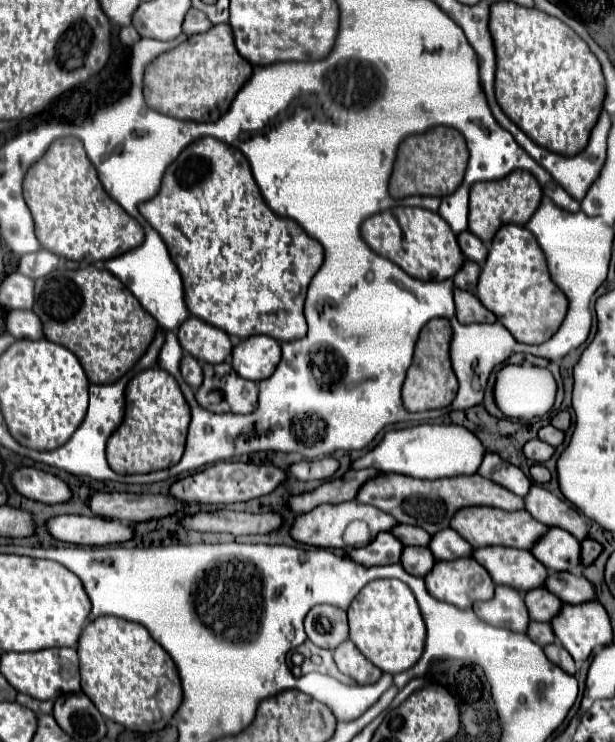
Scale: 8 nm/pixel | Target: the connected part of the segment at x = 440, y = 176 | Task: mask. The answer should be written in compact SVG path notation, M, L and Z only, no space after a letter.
M435 129L425 135L409 135L397 151L397 159L393 165L393 173L389 179L389 193L395 199L409 197L409 195L433 195L433 197L445 197L457 189L463 181L463 173L467 167L467 145L461 133L455 131L455 137L451 139L449 129Z

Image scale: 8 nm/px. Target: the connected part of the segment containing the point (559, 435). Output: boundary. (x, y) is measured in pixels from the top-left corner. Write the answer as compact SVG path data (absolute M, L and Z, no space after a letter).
M545 425L545 427L539 429L539 439L545 441L545 443L549 443L549 445L553 445L553 447L561 445L563 443L563 437L565 437L563 431L555 429L553 425Z

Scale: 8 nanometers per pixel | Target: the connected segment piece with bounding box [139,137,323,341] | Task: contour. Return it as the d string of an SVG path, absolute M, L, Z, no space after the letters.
M213 137L187 145L167 167L157 195L139 205L139 213L163 237L183 277L187 309L195 317L241 339L261 333L277 341L293 341L307 333L303 301L309 281L323 263L323 247L297 221L285 221L263 203L251 167L241 151Z

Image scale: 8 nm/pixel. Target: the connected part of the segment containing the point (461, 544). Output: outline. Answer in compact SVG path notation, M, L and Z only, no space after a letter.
M441 529L441 533L435 533L429 541L429 549L433 551L435 559L459 559L459 557L471 557L473 547L453 529Z

